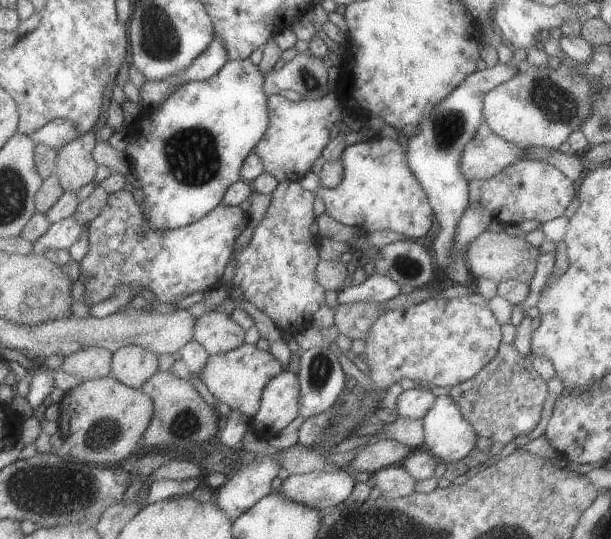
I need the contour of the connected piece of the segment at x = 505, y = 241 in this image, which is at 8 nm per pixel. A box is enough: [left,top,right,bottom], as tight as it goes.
[464,230,538,283]

